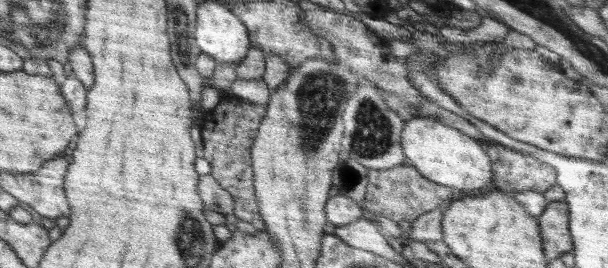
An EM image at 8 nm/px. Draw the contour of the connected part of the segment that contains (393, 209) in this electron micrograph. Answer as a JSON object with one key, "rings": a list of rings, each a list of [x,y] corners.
{"rings":[[[409,164],[379,170],[369,169],[367,176],[368,183],[363,204],[366,213],[380,214],[391,218],[396,223],[401,220],[413,222],[422,214],[441,207],[443,202],[458,194],[458,191],[450,186],[443,186],[425,178],[414,166]]]}

